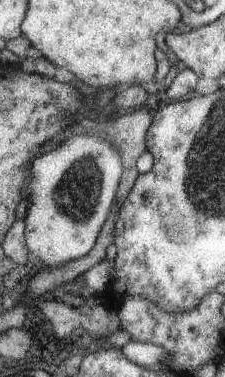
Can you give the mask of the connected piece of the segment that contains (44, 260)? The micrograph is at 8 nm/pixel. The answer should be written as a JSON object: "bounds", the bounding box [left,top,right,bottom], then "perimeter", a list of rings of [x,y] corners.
{"bounds":[24,134,123,267],"perimeter":[[[75,134],[31,164],[24,243],[41,267],[59,267],[92,250],[114,204],[123,172],[119,149],[96,134]]]}

